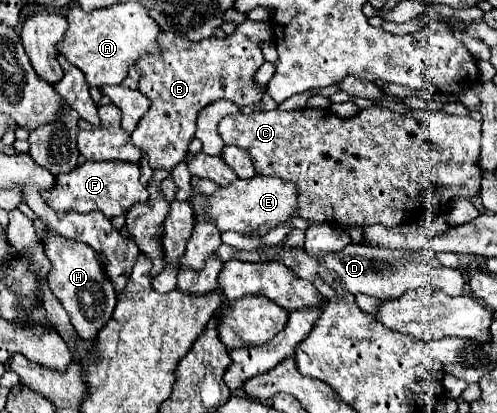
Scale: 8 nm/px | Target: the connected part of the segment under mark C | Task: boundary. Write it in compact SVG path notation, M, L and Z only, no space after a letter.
M303 108L303 110L291 110L291 112L281 112L281 110L271 110L271 112L253 112L253 114L229 114L219 122L219 134L225 144L233 144L245 152L249 152L255 172L259 176L277 176L281 180L293 182L299 194L297 202L297 216L307 220L309 224L335 224L341 228L349 226L371 226L371 224L383 224L387 228L399 226L399 224L409 224L409 222L423 222L423 220L433 220L451 208L453 200L457 198L475 198L481 192L481 172L475 168L475 156L479 154L479 140L481 140L481 122L471 118L471 116L457 116L457 114L447 114L441 110L407 110L407 114L391 112L389 108L365 108L357 112L351 118L339 118L333 114L329 108Z

